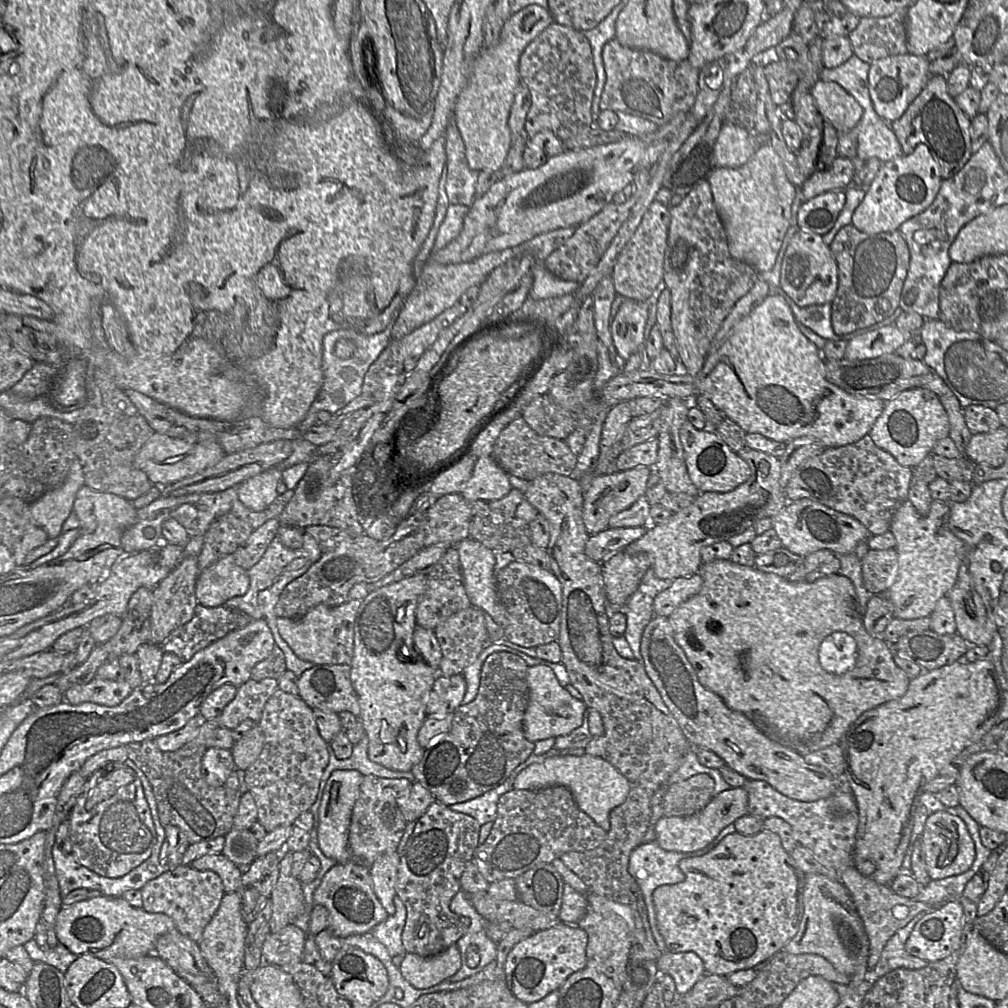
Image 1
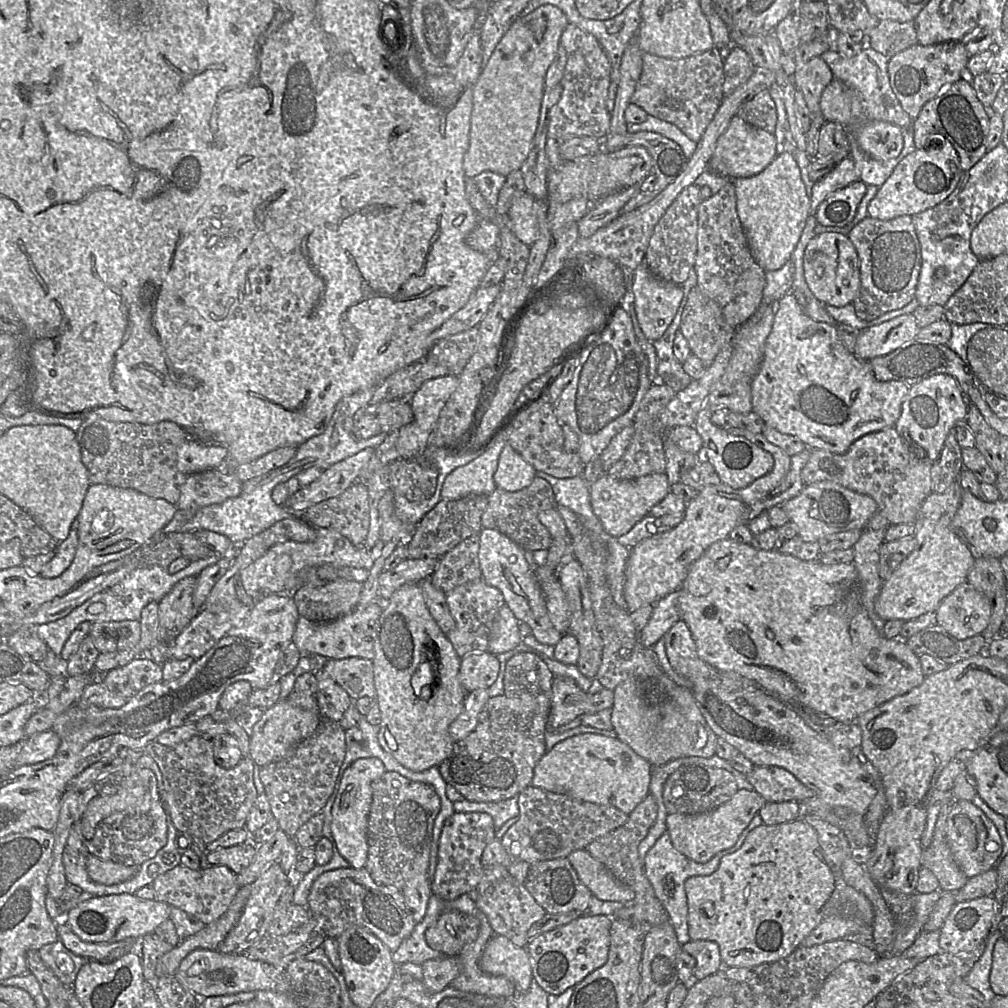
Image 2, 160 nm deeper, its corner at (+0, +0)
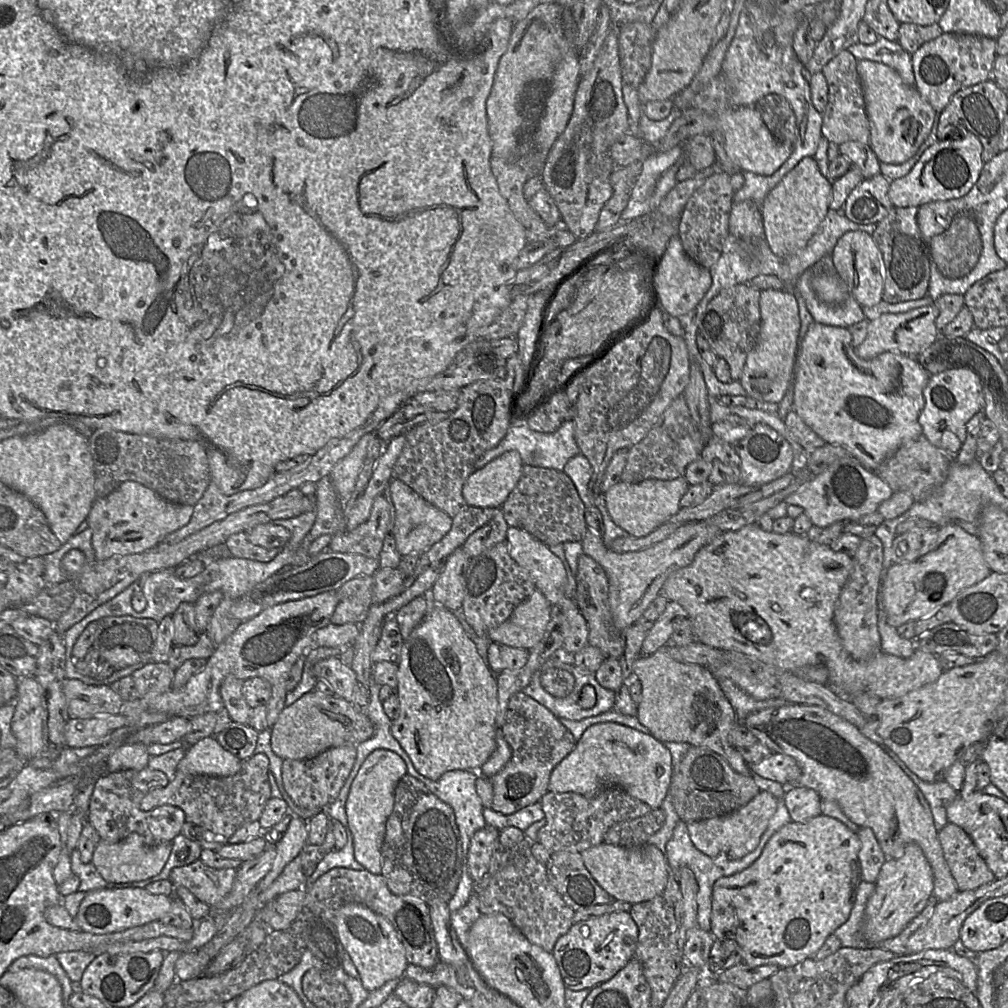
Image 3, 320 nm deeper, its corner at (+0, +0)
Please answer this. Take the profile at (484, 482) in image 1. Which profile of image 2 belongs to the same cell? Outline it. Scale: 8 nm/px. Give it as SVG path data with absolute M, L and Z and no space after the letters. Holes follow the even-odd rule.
M506 445L499 456L494 481L498 489L519 491L531 484L536 472L517 451Z

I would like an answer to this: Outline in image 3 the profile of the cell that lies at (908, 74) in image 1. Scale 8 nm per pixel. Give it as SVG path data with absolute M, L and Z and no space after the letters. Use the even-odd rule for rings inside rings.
M943 33L911 54L912 86L939 114L956 92L990 80L996 57L996 39L975 34Z

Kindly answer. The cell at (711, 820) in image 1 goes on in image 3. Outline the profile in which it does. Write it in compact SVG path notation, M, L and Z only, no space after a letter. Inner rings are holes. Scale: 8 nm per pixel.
M767 791L760 792L746 805L730 814L687 823L690 839L694 846L709 857L725 857L734 860L752 851L766 830L777 810L778 799Z

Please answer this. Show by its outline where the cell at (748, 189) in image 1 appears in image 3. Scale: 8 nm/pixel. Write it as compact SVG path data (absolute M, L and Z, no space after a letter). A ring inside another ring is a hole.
M805 157L768 193L759 210L765 238L776 256L791 256L807 244L829 211L831 191L832 182L821 173L816 161L812 157Z

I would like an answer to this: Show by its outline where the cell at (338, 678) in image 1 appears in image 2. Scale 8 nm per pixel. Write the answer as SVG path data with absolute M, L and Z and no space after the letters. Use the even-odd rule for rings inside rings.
M359 657L330 659L322 671L340 685L353 701L362 697L376 698L372 660Z

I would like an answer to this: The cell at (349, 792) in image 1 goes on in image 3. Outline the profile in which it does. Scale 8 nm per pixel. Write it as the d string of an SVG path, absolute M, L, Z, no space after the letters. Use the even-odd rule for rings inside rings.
M377 749L365 759L349 790L345 811L347 828L353 839L354 857L365 870L374 875L381 875L381 847L386 822L393 811L395 788L405 775L407 766L398 754L391 750Z

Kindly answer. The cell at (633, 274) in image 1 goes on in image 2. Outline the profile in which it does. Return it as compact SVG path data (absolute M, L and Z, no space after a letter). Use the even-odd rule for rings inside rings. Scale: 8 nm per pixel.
M691 185L684 189L656 224L643 260L652 275L681 286L687 293L697 282L694 265L698 247L698 210L704 200L701 187Z

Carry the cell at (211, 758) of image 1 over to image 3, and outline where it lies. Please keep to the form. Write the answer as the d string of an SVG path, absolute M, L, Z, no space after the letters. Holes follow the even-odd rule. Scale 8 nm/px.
M231 722L214 737L222 748L244 761L255 754L258 736L252 726Z

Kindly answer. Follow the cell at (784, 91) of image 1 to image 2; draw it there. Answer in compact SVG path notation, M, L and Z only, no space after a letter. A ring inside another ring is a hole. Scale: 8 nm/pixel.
M820 57L813 58L797 69L791 80L796 90L804 95L811 114L822 116L824 124L826 120L821 113L820 99L826 87L835 80L829 66Z

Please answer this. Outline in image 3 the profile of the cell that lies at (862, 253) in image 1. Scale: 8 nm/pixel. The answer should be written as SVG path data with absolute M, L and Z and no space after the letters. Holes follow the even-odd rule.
M918 207L892 208L890 213L876 224L871 234L879 248L884 265L882 301L897 304L919 300L927 295L930 279L928 246L917 224Z

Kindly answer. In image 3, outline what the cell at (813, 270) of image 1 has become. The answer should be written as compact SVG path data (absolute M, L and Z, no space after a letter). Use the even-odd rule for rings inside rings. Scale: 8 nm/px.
M862 231L845 233L838 240L831 258L835 271L847 284L851 297L862 307L872 307L882 301L885 270L881 252L870 234Z

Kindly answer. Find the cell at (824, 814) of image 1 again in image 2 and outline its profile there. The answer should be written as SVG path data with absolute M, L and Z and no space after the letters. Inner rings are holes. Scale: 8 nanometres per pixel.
M754 766L748 781L767 803L796 801L803 804L813 792L792 773L776 766Z

